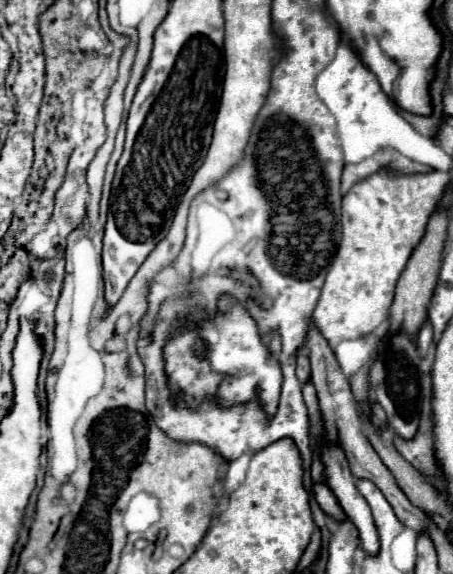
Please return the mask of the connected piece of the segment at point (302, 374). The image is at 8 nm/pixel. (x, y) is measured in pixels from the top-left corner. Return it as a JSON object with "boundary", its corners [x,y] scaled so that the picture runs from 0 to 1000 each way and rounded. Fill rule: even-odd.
{"boundary":[[[669,608],[660,611],[660,622],[656,622],[656,657],[664,667],[682,664],[682,622],[673,618]]]}

